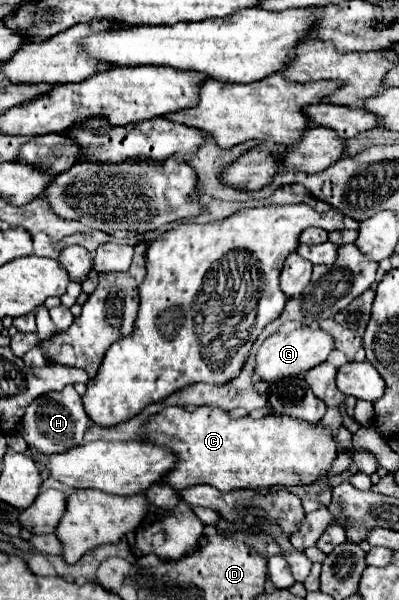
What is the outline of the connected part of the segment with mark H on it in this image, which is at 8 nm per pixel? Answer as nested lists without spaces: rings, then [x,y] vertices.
[[[72,385],[64,387],[64,391],[46,393],[36,401],[32,401],[32,405],[26,409],[26,415],[20,421],[20,431],[28,447],[34,453],[44,453],[44,455],[58,455],[58,453],[66,453],[72,447],[78,447],[88,427],[90,427],[90,419],[84,411],[80,395]]]

